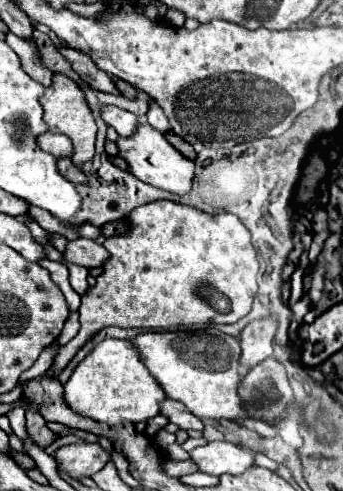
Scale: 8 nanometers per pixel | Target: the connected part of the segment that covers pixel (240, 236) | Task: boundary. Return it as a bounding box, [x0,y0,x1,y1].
[45,201,259,377]

